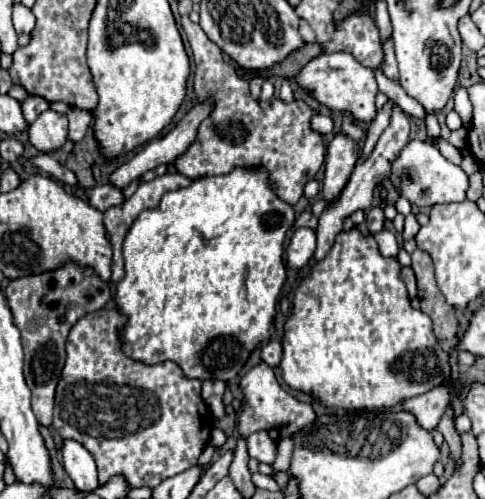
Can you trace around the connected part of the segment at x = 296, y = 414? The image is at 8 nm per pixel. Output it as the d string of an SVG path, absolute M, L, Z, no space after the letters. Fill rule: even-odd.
M258 363L252 371L248 371L242 377L240 387L242 387L242 393L244 393L246 405L244 405L244 411L240 415L240 423L238 423L239 437L247 438L250 434L260 431L260 429L266 429L274 441L280 441L286 435L294 435L302 427L312 425L314 419L316 419L316 413L314 413L312 405L296 401L290 393L286 393L280 387L280 383L276 381L276 375L274 375L272 367L266 365L266 363Z

